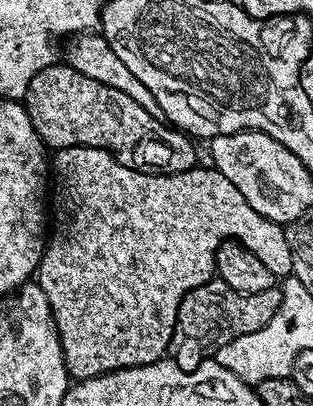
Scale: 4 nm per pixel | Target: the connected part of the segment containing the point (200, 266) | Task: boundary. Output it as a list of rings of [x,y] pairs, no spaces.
[[[99,147],[57,148],[52,155],[52,230],[46,240],[42,259],[38,262],[36,282],[40,289],[44,289],[44,297],[48,299],[54,327],[58,330],[58,340],[62,346],[66,374],[71,380],[91,379],[109,371],[148,365],[163,358],[167,354],[166,346],[171,346],[174,338],[174,326],[178,320],[182,298],[192,289],[215,278],[214,255],[218,246],[227,241],[239,243],[241,247],[247,247],[249,251],[256,253],[256,257],[260,257],[260,261],[264,261],[264,265],[268,265],[276,277],[289,276],[292,272],[292,249],[288,249],[285,226],[256,213],[256,209],[252,209],[248,201],[244,201],[244,193],[240,193],[240,189],[236,189],[236,185],[232,185],[232,181],[228,181],[228,177],[224,177],[224,173],[213,166],[199,165],[175,175],[151,175],[148,171],[137,171],[124,166],[109,151]]]

